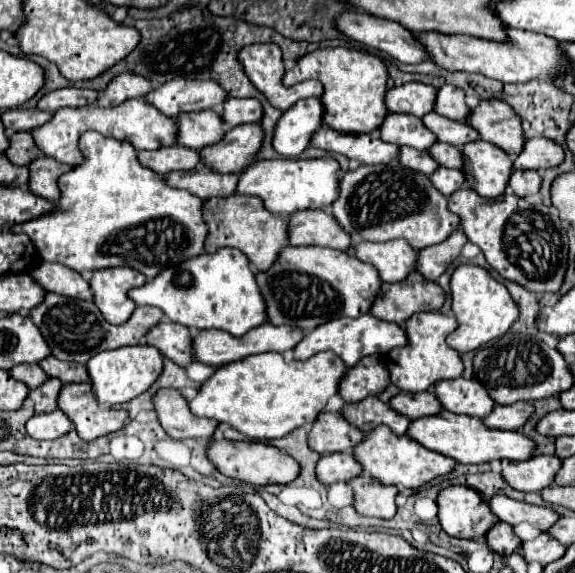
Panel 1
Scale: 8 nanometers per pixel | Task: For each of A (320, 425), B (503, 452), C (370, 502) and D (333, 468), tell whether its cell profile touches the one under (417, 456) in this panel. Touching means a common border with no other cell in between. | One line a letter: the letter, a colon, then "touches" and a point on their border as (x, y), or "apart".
A: touches (359, 442)
B: touches (430, 449)
C: touches (380, 481)
D: touches (358, 461)

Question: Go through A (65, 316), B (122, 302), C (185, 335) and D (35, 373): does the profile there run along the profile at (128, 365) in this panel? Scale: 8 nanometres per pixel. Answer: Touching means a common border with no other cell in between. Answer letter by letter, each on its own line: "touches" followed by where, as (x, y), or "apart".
A: touches (112, 349)
B: apart
C: touches (156, 348)
D: apart

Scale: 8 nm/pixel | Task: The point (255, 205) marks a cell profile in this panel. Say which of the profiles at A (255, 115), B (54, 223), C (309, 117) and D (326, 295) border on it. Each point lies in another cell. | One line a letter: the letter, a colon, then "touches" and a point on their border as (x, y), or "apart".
A: apart
B: touches (206, 224)
C: apart
D: touches (274, 261)

